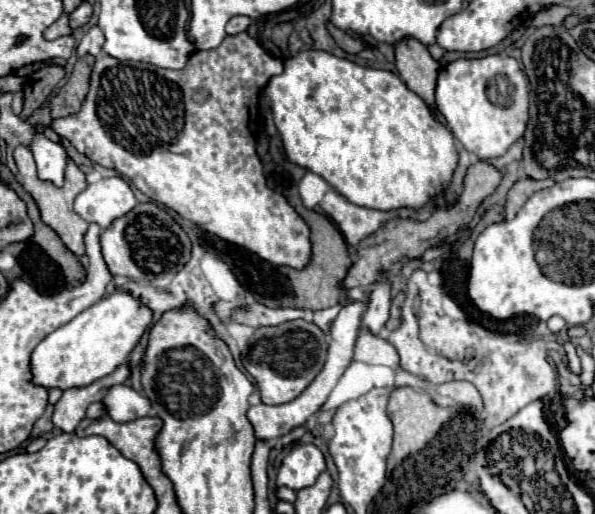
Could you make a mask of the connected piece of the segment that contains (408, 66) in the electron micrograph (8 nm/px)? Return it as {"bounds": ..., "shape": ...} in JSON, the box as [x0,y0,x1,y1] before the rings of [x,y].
{"bounds":[396,39,440,111],"shape":[[[404,39],[396,47],[396,69],[410,91],[420,95],[434,111],[434,89],[440,71],[440,63],[434,61],[428,49],[416,39]]]}

